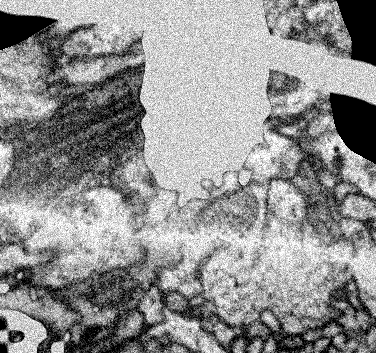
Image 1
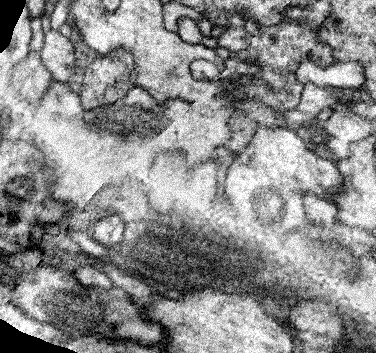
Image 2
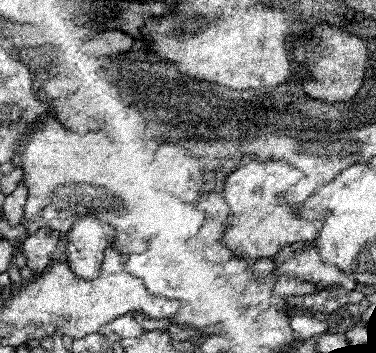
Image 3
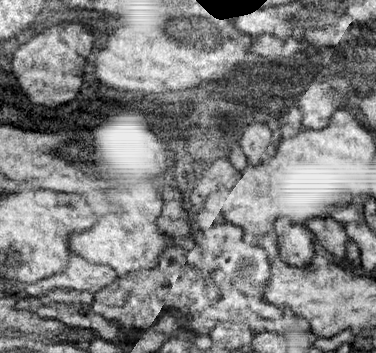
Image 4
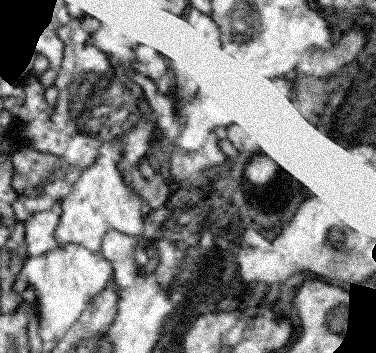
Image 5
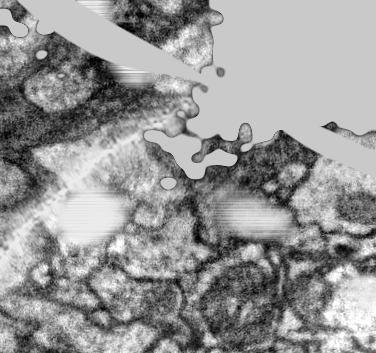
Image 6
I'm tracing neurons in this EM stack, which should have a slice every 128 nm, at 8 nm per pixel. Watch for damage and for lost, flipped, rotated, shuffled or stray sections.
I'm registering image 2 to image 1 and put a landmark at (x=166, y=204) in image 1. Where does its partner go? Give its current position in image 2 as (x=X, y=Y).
(x=215, y=152)

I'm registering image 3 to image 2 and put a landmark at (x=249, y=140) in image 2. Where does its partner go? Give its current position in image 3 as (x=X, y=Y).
(x=239, y=221)

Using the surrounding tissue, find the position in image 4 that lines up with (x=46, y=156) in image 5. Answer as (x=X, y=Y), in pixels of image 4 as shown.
(x=181, y=284)

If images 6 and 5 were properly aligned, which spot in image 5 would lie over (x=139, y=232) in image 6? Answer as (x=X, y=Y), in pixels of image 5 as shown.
(x=100, y=223)

